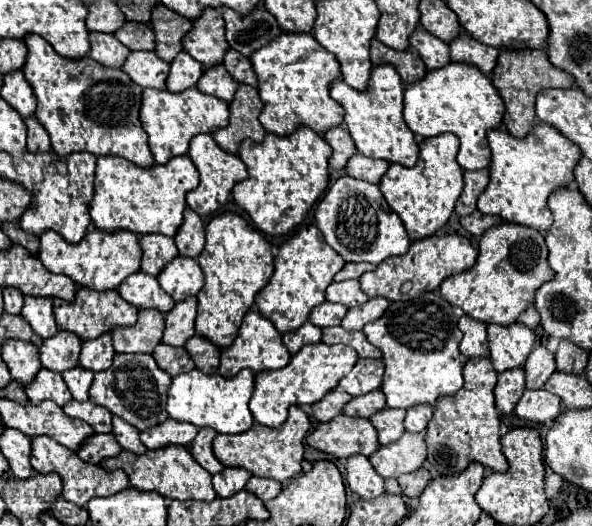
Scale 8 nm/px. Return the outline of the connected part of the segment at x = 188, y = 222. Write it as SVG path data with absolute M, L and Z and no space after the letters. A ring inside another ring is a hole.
M186 208L184 224L180 226L178 236L174 240L176 240L176 246L182 256L188 256L188 258L200 256L200 252L204 248L204 222L194 210Z

